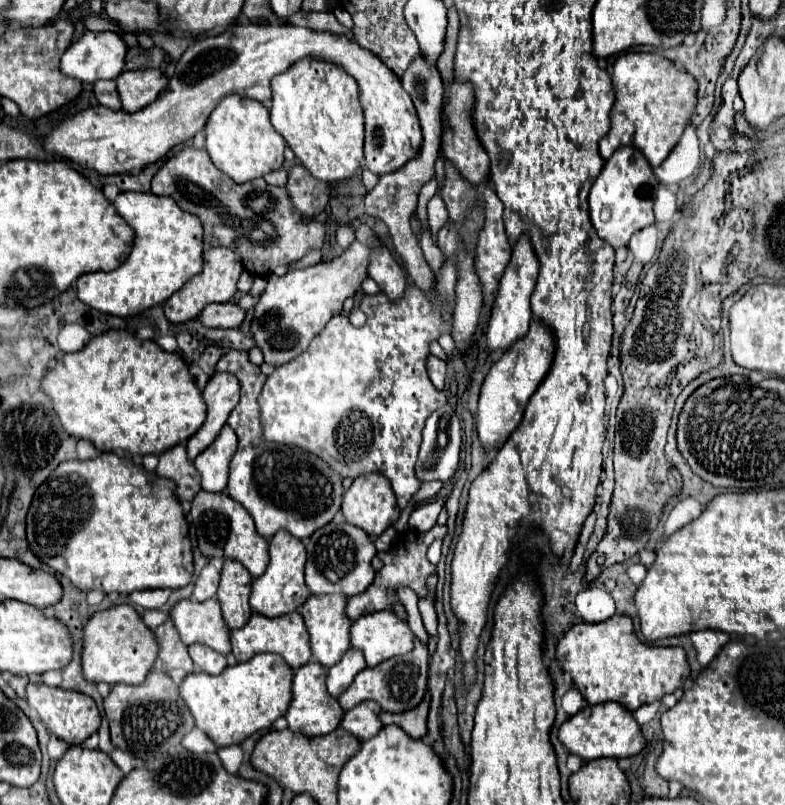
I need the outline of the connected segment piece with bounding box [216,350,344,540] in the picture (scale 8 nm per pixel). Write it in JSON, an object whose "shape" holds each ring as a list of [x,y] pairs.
{"shape":[[[230,350],[220,358],[216,370],[232,372],[242,384],[242,398],[228,418],[228,424],[238,434],[238,450],[230,464],[228,494],[250,512],[256,522],[256,530],[264,538],[272,538],[278,530],[288,530],[292,536],[308,540],[340,510],[344,494],[342,476],[336,476],[336,472],[324,460],[318,460],[318,456],[310,456],[310,452],[304,454],[302,448],[262,440],[258,396],[266,376],[250,362],[248,352]]]}

